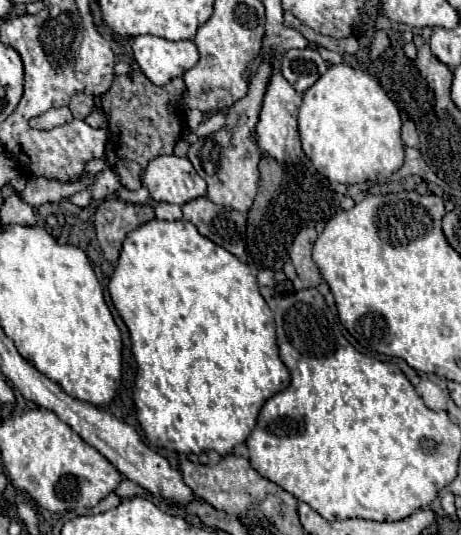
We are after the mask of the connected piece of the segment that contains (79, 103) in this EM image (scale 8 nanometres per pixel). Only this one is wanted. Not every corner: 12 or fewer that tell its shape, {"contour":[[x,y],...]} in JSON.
{"contour":[[83,93],[71,99],[69,109],[77,119],[85,119],[97,109],[93,97]]}

